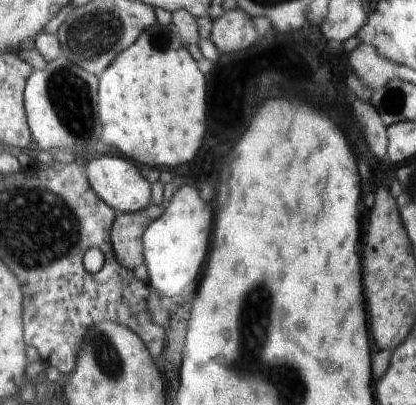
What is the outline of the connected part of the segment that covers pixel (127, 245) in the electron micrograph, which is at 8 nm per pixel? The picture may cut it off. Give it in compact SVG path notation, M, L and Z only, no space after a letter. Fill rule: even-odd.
M153 206L140 212L119 212L111 238L117 261L122 266L134 270L144 263L143 235L161 213L164 213L161 207Z

